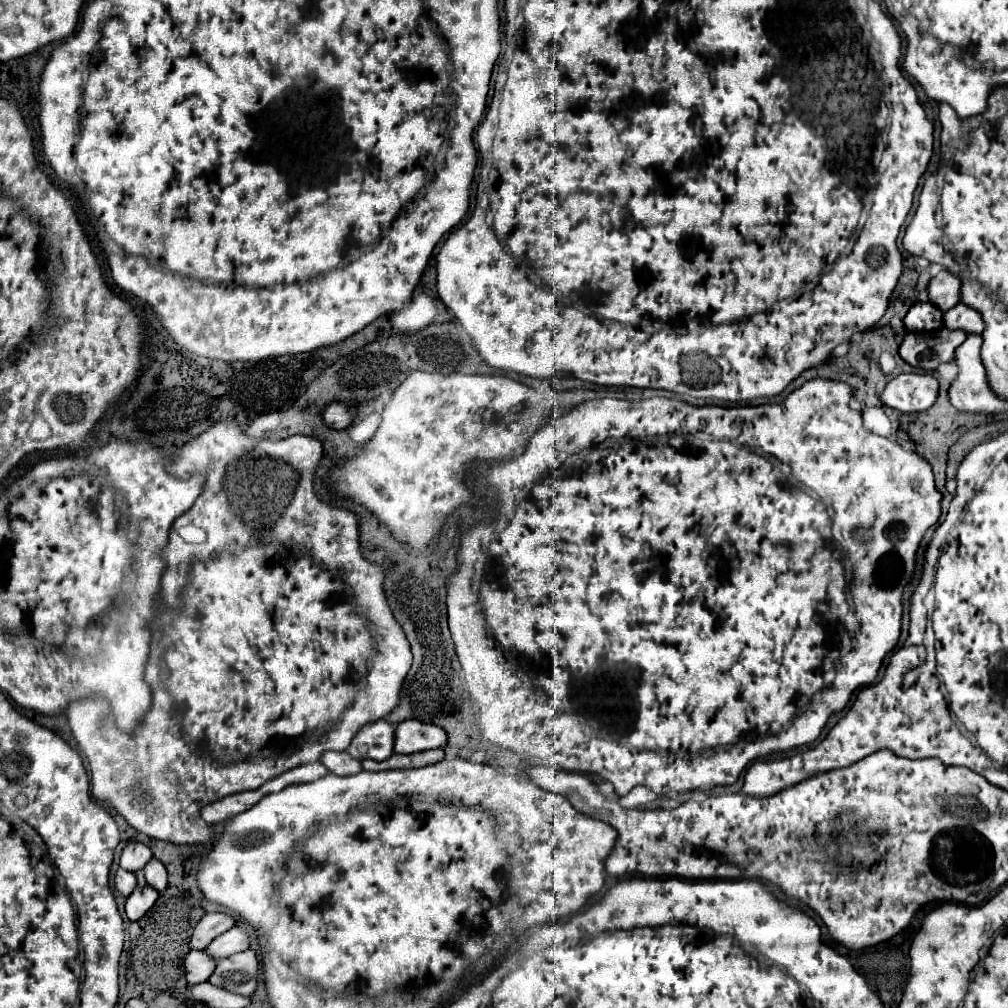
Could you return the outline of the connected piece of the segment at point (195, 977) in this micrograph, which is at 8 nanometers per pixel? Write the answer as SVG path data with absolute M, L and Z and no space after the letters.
M190 951L184 957L184 971L186 971L186 979L190 985L208 981L214 967L216 967L216 961L212 957L208 959L208 955L204 951Z

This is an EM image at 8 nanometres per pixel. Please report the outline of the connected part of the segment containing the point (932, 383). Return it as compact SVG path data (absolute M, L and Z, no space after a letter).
M898 375L878 395L882 405L900 413L916 413L932 407L938 395L938 381L930 375Z

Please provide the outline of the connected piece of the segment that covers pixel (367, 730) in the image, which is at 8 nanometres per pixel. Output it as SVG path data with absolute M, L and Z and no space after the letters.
M384 719L364 725L358 735L354 735L346 753L358 761L364 757L374 761L388 759L388 755L394 753L394 725Z

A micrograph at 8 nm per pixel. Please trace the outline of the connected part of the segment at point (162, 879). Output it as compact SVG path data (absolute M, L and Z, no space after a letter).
M152 857L148 867L144 867L144 875L146 875L148 885L152 885L156 891L166 889L166 867L156 857Z

